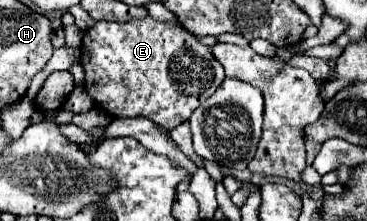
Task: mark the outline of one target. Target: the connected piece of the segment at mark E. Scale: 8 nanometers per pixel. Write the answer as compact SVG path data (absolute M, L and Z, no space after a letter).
M153 17L131 19L127 23L97 21L83 35L81 65L85 69L85 91L111 117L147 117L165 129L173 129L187 121L191 113L215 93L225 79L223 67L213 59L207 45L203 45L193 33L173 21L157 21Z

